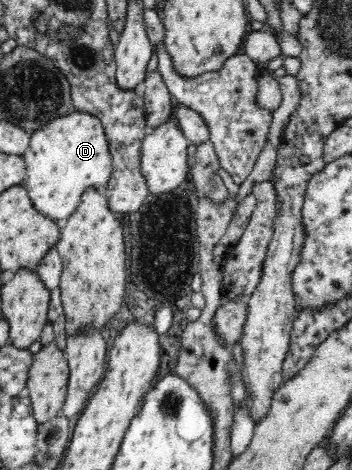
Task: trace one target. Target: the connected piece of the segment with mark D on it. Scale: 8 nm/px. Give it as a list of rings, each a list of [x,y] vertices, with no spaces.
[[[77,109],[32,132],[22,160],[26,167],[24,188],[29,199],[38,213],[58,224],[63,224],[78,209],[86,190],[106,187],[112,175],[112,158],[102,122]]]

